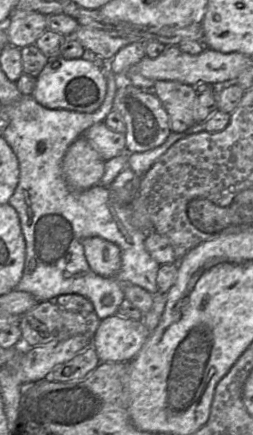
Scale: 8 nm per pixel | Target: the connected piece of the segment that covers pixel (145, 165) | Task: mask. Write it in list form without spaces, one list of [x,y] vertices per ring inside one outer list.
[[[195,123],[184,132],[171,132],[165,142],[160,146],[145,152],[129,153],[128,166],[132,169],[136,177],[141,178],[156,160],[175,144],[177,140],[202,131],[205,131],[204,123]]]

